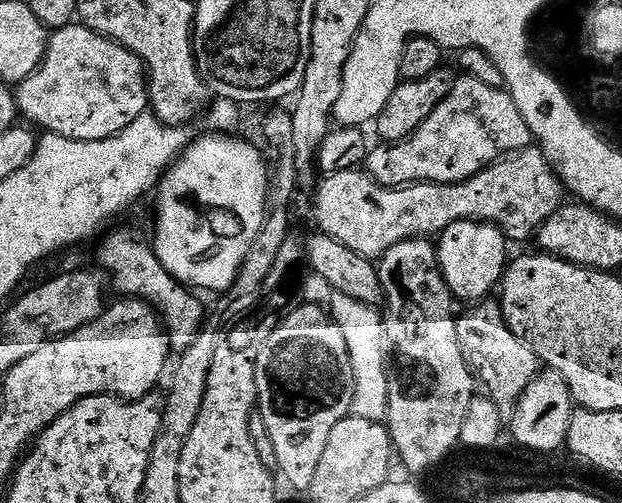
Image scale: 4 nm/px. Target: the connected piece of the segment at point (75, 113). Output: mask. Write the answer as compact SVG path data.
M75 22L66 28L57 29L51 35L41 66L17 85L16 99L19 113L23 117L27 116L31 125L39 129L46 128L42 130L47 133L73 140L103 140L120 134L147 111L148 73L146 65L136 53Z

